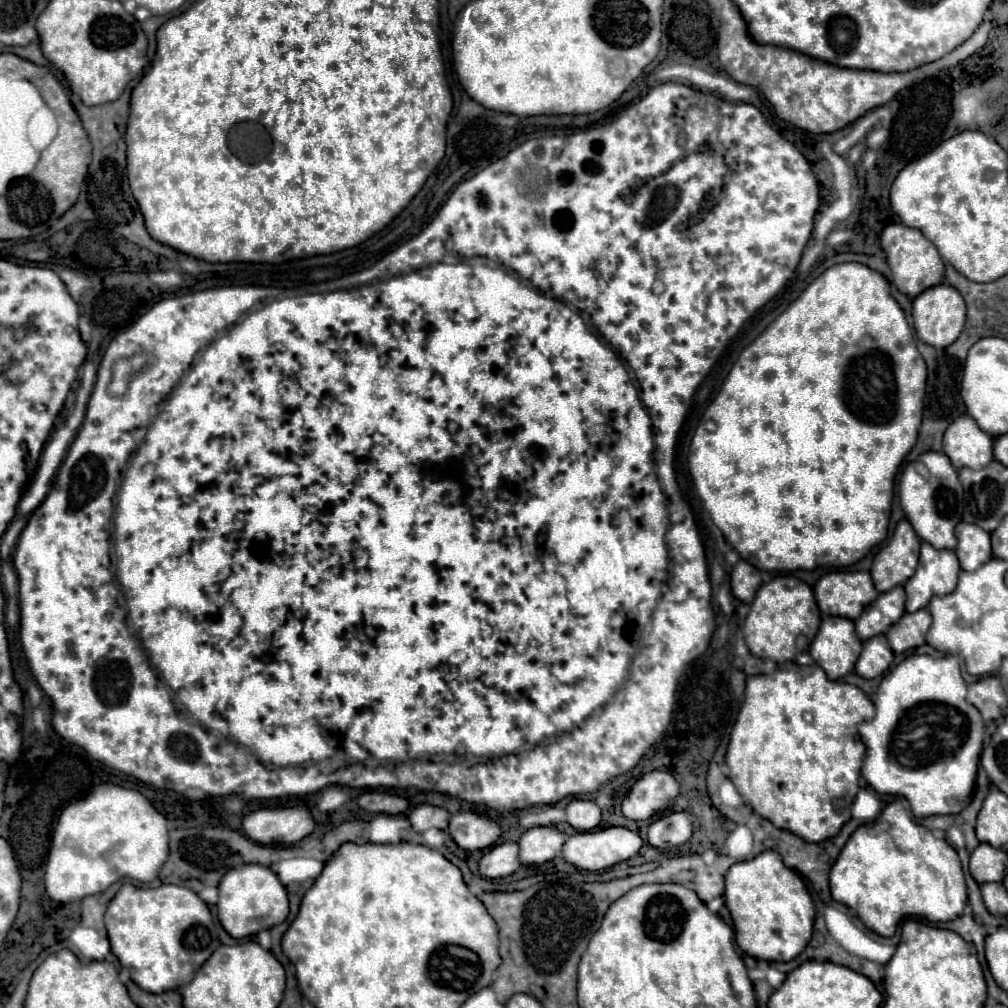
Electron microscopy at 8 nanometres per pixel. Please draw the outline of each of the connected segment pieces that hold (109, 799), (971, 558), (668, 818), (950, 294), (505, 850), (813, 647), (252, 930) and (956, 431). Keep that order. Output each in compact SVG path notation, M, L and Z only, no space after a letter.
M104 782L104 784L94 786L94 790L90 790L86 798L68 804L62 810L54 828L52 848L46 860L44 874L46 892L56 902L72 902L72 900L82 900L92 894L100 894L110 884L122 878L132 878L132 880L148 884L158 878L158 872L162 864L166 862L168 854L170 854L170 848L168 848L166 818L138 790L122 788L112 782Z
M960 522L956 526L956 554L960 560L962 570L976 570L984 562L992 558L992 546L990 546L990 534L984 532L980 526Z
M670 812L654 820L648 828L648 844L654 848L674 848L692 836L692 822L686 812Z
M938 284L930 290L924 290L914 302L912 302L912 318L916 334L922 342L934 346L934 348L946 348L950 346L964 328L966 318L966 304L960 292L950 284Z
M504 842L492 846L480 860L480 872L486 878L506 878L520 868L518 844Z
M824 618L810 644L810 656L820 664L830 680L842 678L854 668L862 642L856 636L854 622L848 618Z
M244 864L240 868L228 870L218 884L218 920L232 938L254 936L260 930L268 930L276 924L282 924L288 916L288 896L278 876L262 864Z
M968 414L958 416L946 430L944 434L944 454L950 458L950 462L954 464L954 468L982 468L986 466L994 454L992 454L992 444L994 438L988 436L984 430L978 428L978 424L974 422L974 418L970 418Z

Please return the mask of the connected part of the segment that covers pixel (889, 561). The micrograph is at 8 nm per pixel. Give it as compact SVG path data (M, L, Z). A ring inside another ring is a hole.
M900 520L890 542L876 554L870 574L878 592L904 584L916 570L920 538L908 520Z

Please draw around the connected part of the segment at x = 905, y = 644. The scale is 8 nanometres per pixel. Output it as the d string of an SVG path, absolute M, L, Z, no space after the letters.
M918 610L914 614L904 614L886 634L894 652L906 652L910 648L922 646L926 640L926 630L930 628L930 612Z

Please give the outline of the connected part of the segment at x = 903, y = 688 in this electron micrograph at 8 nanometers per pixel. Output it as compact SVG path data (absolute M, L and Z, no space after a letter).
M920 654L908 656L892 672L888 672L882 678L882 682L878 686L878 692L876 692L876 698L874 698L874 706L876 706L876 716L858 726L858 734L860 734L862 742L866 744L866 758L864 758L864 764L862 764L862 776L866 778L866 782L878 794L904 796L910 802L910 808L912 808L914 816L918 816L918 818L924 818L924 816L930 816L930 814L958 814L970 802L974 782L976 782L976 772L978 772L978 760L980 760L980 752L982 752L982 740L984 740L984 720L978 714L978 710L966 702L966 682L962 680L962 674L960 674L960 660L956 656L940 656L940 658L920 656Z

